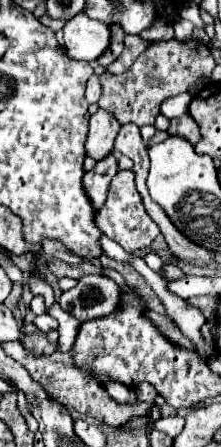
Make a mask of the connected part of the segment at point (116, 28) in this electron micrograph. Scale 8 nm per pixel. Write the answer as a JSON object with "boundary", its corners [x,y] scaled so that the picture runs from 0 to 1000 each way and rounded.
{"boundary":[[[502,56],[502,114],[484,114],[484,123],[466,123],[466,132],[439,132],[448,145],[484,150],[493,141],[511,141],[511,132],[529,132],[557,114],[557,83],[566,69],[548,56]]]}

